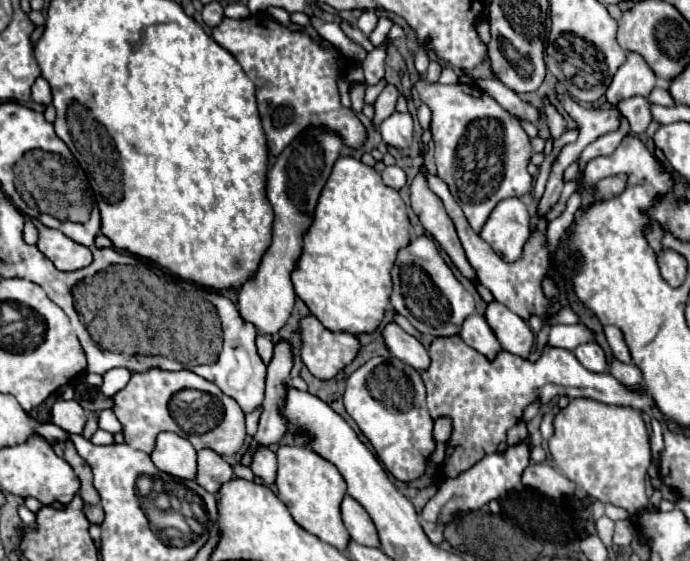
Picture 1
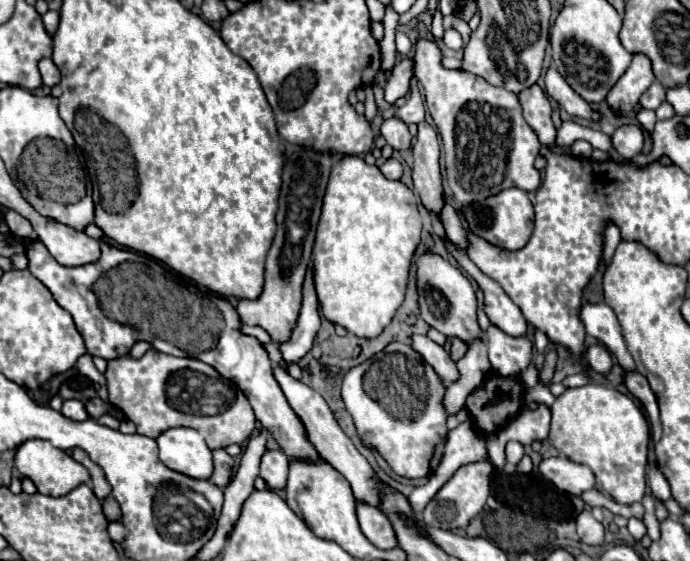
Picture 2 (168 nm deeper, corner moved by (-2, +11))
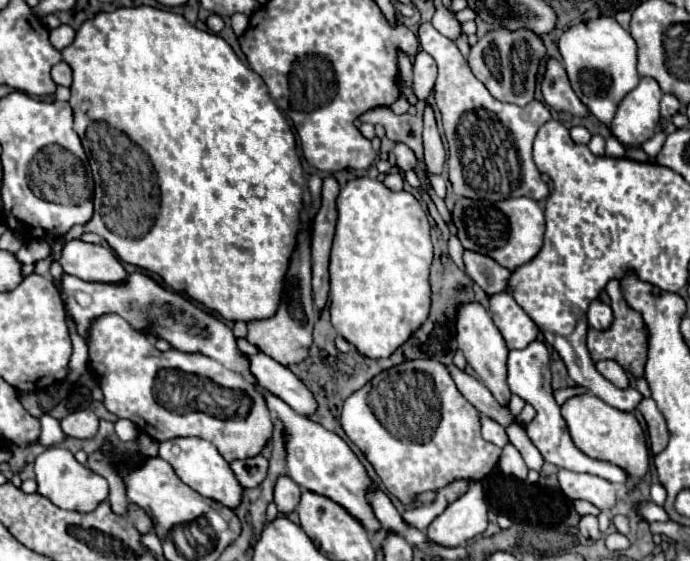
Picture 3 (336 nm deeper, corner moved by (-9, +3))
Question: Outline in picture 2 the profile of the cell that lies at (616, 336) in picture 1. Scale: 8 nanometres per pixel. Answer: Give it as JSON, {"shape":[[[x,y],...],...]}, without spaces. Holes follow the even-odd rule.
{"shape":[[[584,304],[582,306],[582,322],[586,326],[586,332],[594,336],[598,342],[602,342],[618,360],[618,364],[624,368],[624,372],[634,372],[634,360],[626,348],[624,336],[620,332],[620,324],[616,320],[616,314],[608,304]]]}

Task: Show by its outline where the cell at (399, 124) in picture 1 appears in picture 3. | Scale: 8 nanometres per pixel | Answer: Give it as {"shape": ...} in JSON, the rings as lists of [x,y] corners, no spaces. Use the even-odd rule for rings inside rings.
{"shape":[[[395,144],[393,154],[397,156],[397,166],[401,170],[413,170],[417,166],[417,156],[415,152],[411,152],[411,148],[407,148],[407,144]]]}

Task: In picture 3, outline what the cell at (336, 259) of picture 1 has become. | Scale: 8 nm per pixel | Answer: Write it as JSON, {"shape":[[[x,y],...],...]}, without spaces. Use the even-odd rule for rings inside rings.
{"shape":[[[367,176],[353,178],[337,196],[337,228],[331,248],[331,322],[333,328],[367,358],[391,356],[429,316],[429,266],[433,258],[431,228],[421,202],[401,190],[391,192],[383,182]]]}

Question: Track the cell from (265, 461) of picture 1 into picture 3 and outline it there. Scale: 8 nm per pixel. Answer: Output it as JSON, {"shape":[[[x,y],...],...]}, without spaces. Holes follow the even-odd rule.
{"shape":[[[279,476],[277,478],[273,498],[275,498],[275,504],[277,504],[281,514],[287,516],[289,512],[293,512],[295,506],[299,504],[299,496],[301,496],[299,484],[295,484],[289,476]]]}

